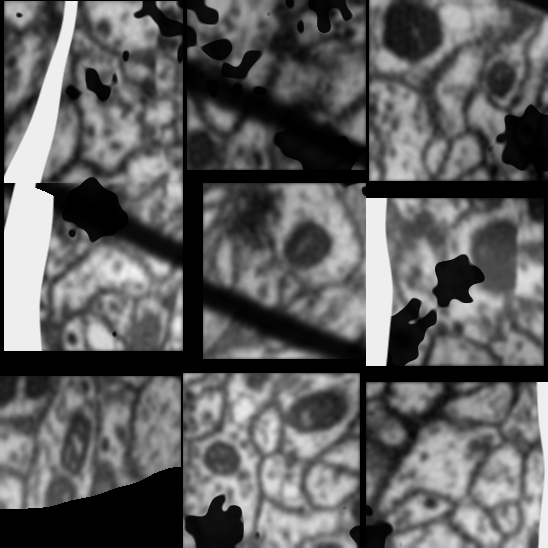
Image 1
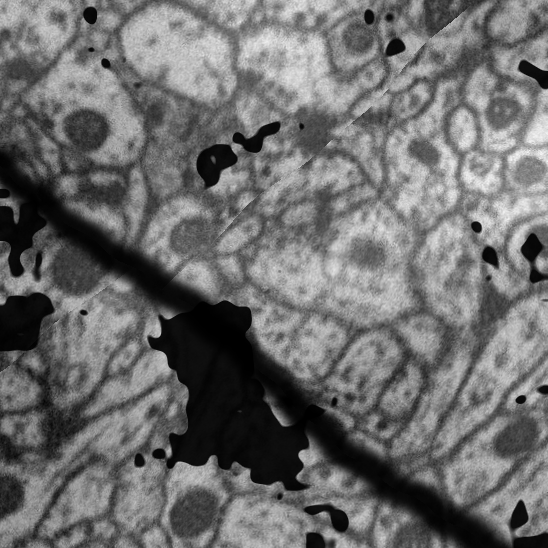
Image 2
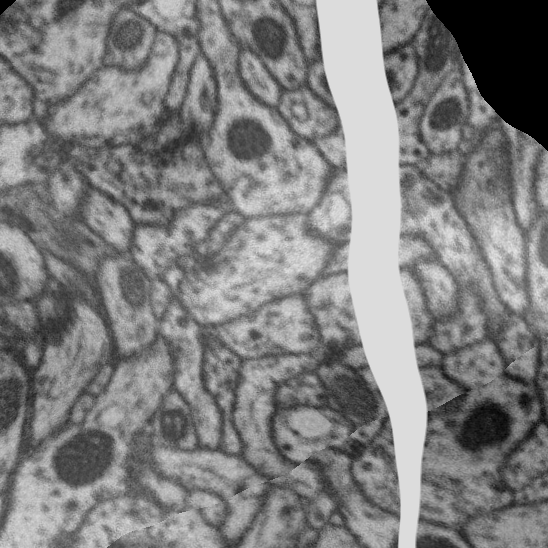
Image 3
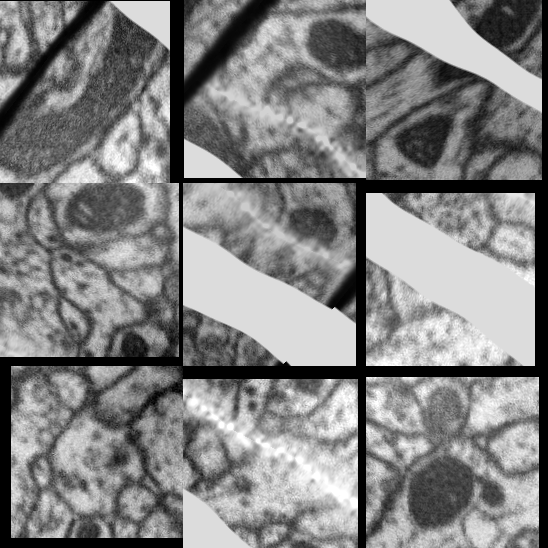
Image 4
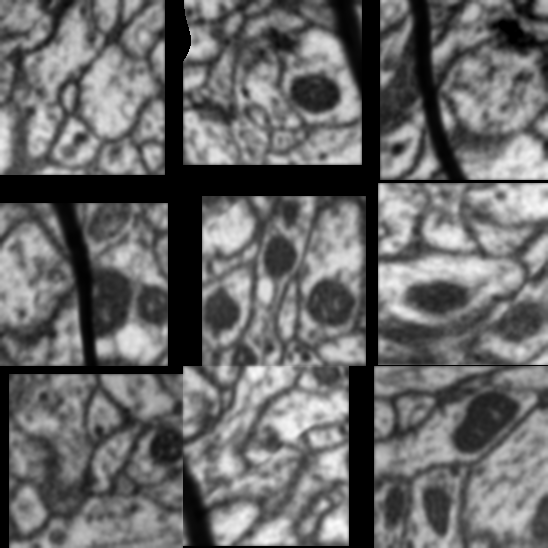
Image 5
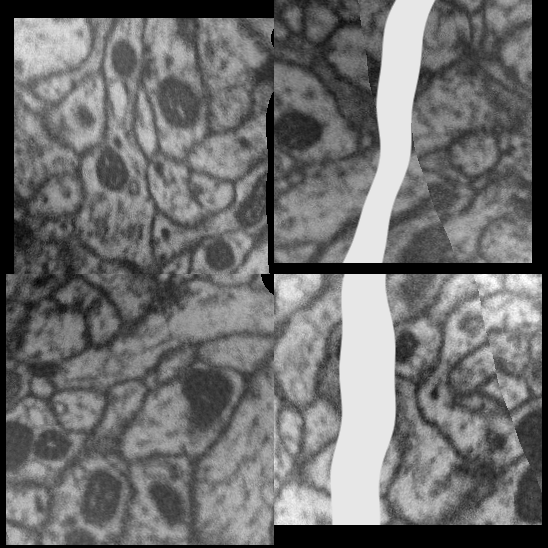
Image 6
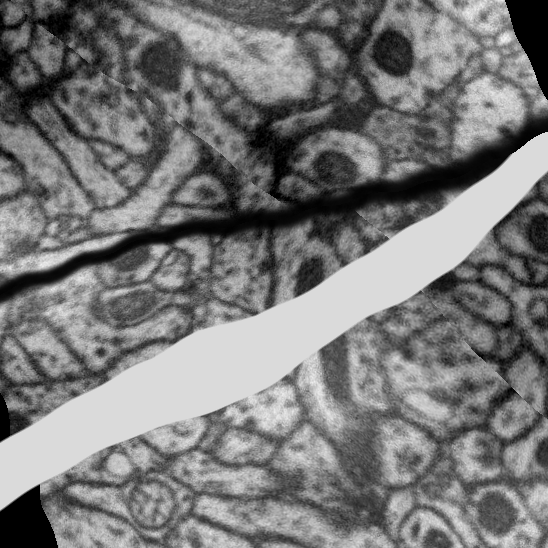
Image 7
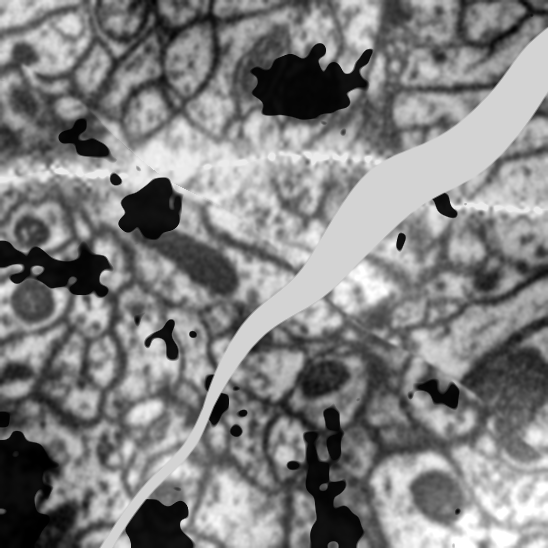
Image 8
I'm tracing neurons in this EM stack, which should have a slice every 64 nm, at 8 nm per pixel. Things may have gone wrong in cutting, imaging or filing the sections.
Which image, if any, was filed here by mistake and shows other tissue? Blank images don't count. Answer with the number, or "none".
none

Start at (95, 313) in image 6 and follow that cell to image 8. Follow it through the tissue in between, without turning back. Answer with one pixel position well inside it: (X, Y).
(148, 109)

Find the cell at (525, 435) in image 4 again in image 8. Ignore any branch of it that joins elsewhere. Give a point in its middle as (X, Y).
(189, 58)

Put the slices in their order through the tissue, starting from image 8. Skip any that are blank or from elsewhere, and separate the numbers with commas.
8, 7, 2, 3, 1, 6, 5, 4

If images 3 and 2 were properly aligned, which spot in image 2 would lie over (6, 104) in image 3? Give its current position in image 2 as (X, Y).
(230, 1)

